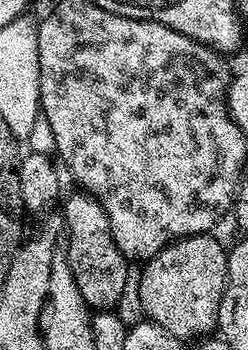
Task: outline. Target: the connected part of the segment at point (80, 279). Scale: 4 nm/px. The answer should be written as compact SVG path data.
M79 193L72 195L64 203L64 223L68 226L66 254L70 273L78 285L82 301L93 312L112 311L120 303L124 290L128 287L129 260L114 245L110 233L110 221L102 205L92 195Z

